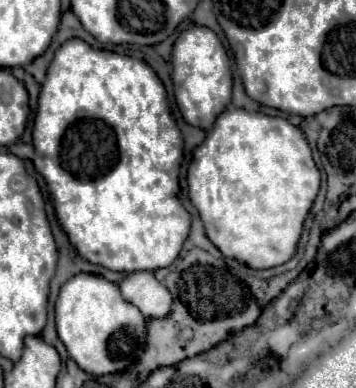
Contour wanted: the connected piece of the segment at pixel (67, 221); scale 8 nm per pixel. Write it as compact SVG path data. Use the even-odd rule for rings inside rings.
M79 38L61 44L41 84L33 146L33 164L47 182L59 224L85 260L115 272L139 272L165 268L179 256L191 224L177 198L183 136L171 118L163 82L143 60L93 50Z

